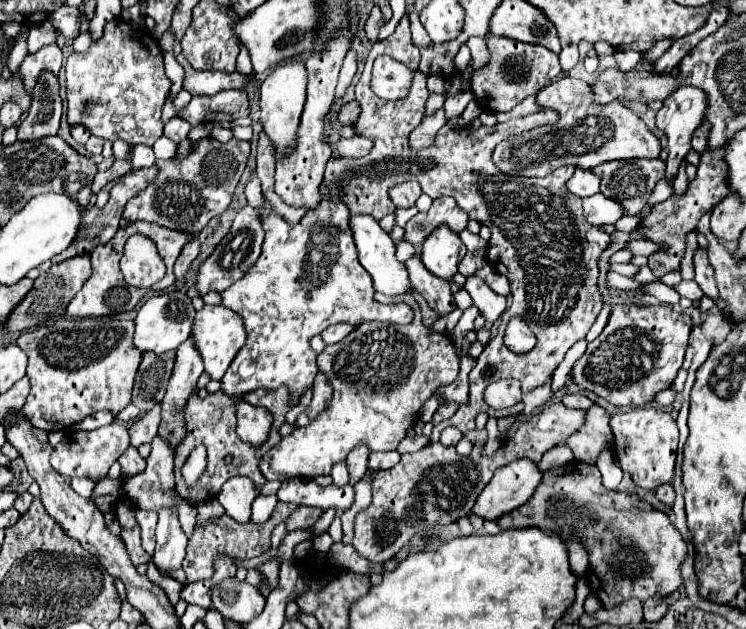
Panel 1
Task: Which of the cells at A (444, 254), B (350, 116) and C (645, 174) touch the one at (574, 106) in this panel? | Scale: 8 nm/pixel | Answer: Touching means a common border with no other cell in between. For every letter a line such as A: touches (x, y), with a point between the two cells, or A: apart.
A: apart
B: apart
C: touches (624, 159)

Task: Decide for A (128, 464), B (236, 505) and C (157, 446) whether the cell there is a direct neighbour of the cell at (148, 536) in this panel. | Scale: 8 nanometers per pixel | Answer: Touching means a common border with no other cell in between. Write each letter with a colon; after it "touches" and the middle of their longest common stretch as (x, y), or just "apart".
A: apart
B: apart
C: touches (147, 509)

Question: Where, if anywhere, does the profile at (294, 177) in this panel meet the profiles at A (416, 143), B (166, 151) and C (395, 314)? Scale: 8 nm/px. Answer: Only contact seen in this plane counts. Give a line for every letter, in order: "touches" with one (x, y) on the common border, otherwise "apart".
A: apart
B: apart
C: touches (317, 207)

